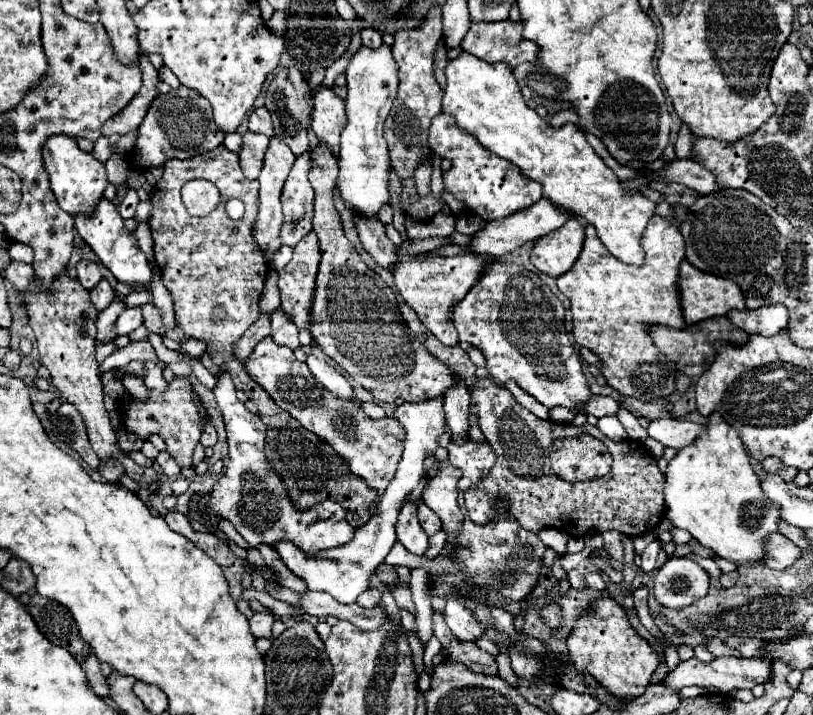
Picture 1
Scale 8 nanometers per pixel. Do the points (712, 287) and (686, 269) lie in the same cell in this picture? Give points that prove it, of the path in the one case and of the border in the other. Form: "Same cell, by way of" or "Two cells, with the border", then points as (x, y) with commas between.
Same cell, by way of (696, 283)

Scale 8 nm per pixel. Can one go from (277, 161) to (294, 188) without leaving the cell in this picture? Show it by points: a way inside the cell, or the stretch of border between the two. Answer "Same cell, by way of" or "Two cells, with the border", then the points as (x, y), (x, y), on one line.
Two cells, with the border (283, 245), (279, 237), (283, 224), (281, 193), (286, 183), (286, 178), (288, 178), (288, 174), (297, 157)

